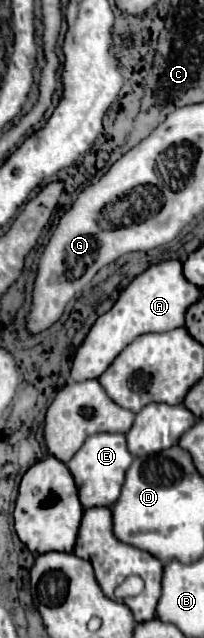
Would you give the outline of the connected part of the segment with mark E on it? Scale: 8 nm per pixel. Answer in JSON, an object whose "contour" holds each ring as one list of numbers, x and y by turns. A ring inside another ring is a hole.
{"contour":[[93,434,87,438,87,442,79,448,79,452,67,462,67,468,71,470,77,488,79,488,79,498,83,508,93,508,93,506,107,506,111,508,119,494,121,486,125,482,125,472,131,466,133,456,127,450,125,434]]}

